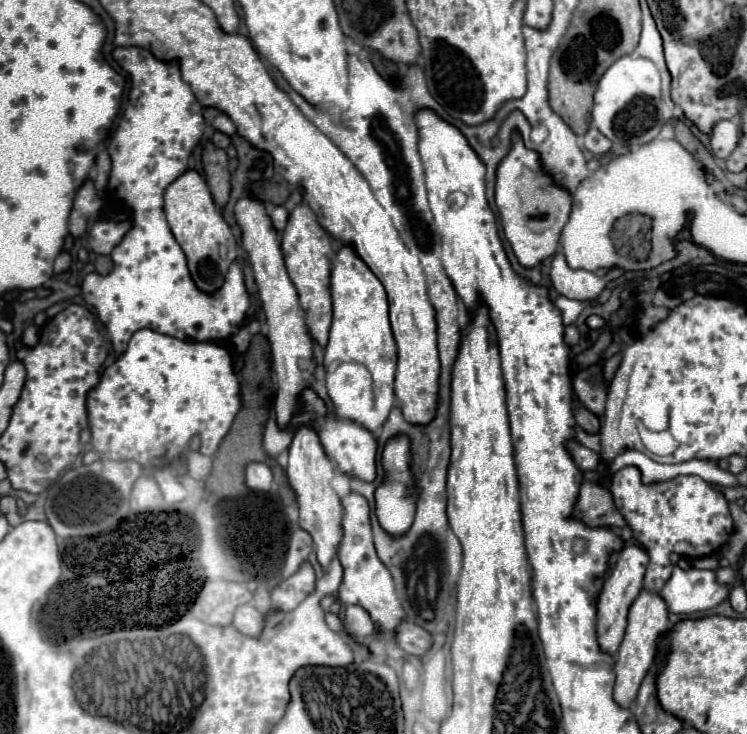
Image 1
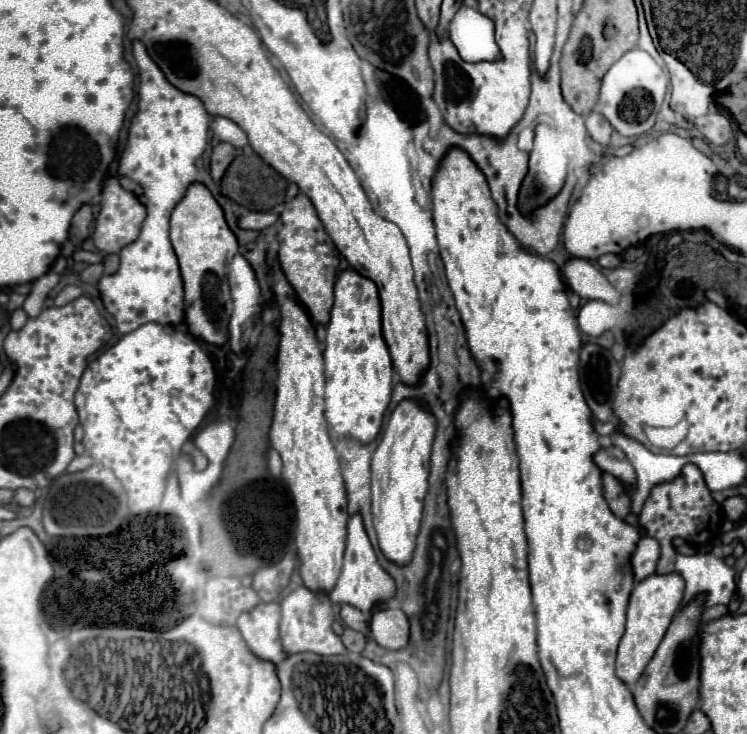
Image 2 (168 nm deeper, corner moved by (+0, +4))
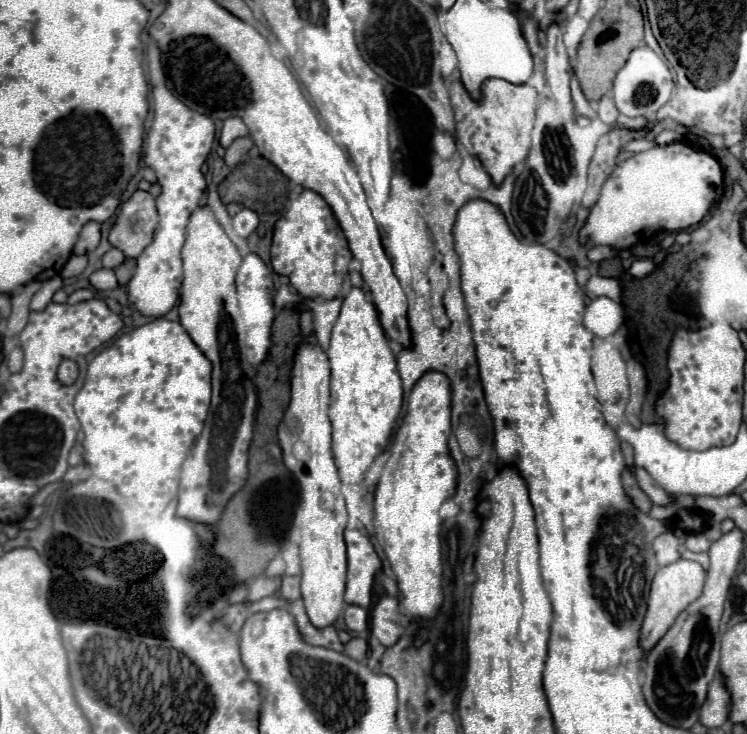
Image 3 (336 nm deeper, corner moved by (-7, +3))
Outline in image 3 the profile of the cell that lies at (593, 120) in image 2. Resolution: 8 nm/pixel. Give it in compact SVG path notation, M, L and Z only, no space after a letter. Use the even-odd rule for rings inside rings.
M604 96L604 98L598 102L598 118L600 118L604 124L608 124L608 126L614 126L614 124L616 124L616 120L618 120L618 110L616 110L616 106L614 106L614 102L612 102L610 96Z

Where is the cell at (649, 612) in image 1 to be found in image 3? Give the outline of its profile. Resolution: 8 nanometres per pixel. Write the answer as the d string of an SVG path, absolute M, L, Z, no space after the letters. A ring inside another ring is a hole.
M678 560L674 564L668 564L664 568L660 568L650 584L650 598L648 598L648 610L640 628L640 638L638 638L638 646L642 648L644 654L648 654L664 636L664 632L668 632L668 628L674 624L676 616L688 606L692 604L692 600L696 600L704 588L706 582L706 572L698 562L692 560Z

